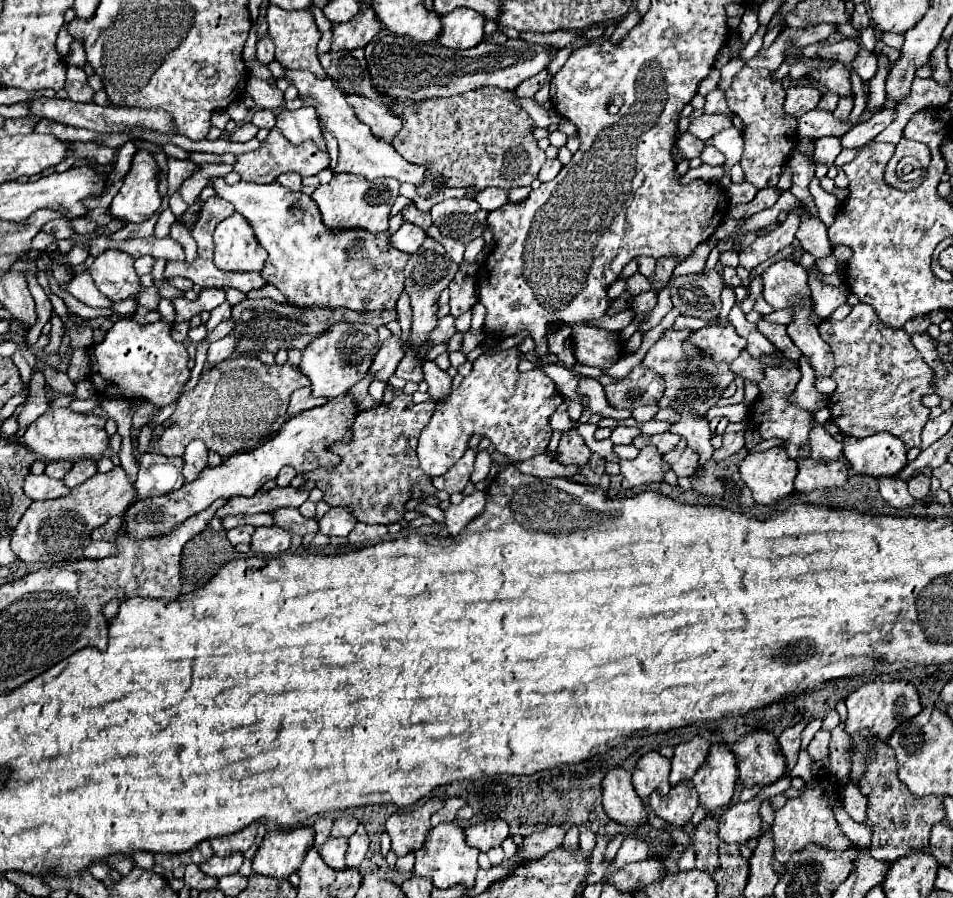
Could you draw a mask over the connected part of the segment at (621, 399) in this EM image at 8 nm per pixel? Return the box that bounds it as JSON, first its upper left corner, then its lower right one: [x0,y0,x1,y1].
[606,365,664,411]

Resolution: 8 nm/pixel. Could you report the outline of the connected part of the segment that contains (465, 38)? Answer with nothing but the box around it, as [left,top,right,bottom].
[436,7,484,49]

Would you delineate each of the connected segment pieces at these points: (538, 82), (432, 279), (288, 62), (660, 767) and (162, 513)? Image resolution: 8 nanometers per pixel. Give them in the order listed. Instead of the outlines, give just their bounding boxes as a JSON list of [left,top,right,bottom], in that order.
[[516,69,548,97],[396,237,458,383],[268,5,326,79],[632,751,670,799],[124,395,358,541]]

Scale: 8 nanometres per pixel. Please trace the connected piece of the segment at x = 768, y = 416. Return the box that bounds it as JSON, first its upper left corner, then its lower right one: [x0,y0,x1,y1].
[748,351,816,459]

